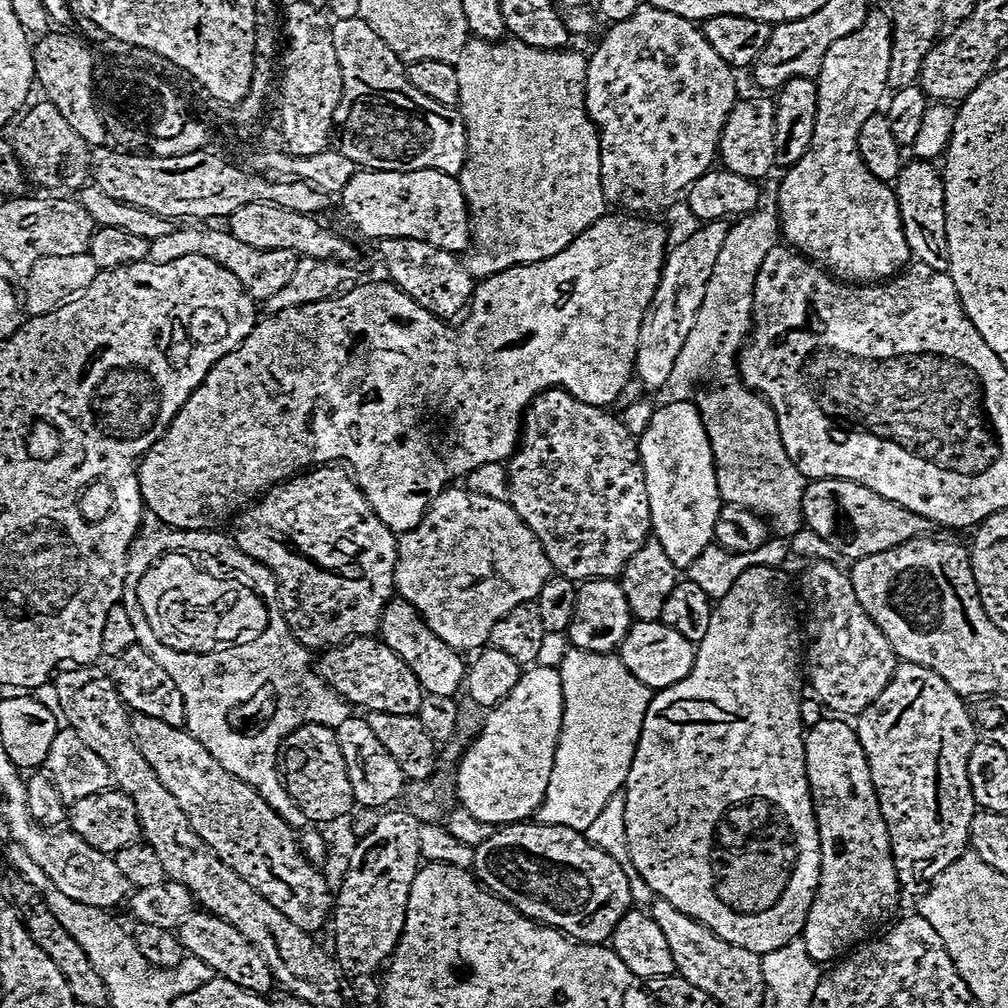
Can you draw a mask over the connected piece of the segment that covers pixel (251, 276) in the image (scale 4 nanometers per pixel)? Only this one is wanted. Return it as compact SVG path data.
M192 226L196 228L177 227L170 234L162 234L162 238L154 238L148 246L148 259L155 264L174 262L174 258L186 258L186 254L198 254L202 258L210 258L218 262L218 266L226 266L238 282L252 295L257 302L266 302L278 290L282 290L294 278L298 263L297 253L288 248L282 250L262 250L258 246L246 246L246 242L238 242L234 234L212 226Z

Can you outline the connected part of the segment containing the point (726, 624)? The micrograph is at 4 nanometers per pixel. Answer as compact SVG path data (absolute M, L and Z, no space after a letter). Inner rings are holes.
M750 566L738 574L738 582L725 596L715 601L710 630L698 642L696 662L690 674L674 686L659 689L653 695L642 722L640 737L628 771L625 794L626 840L629 856L638 875L646 880L659 899L678 906L682 914L702 922L718 938L734 946L763 954L778 950L786 942L797 939L804 931L806 914L820 880L820 839L816 829L816 810L812 806L812 791L808 789L808 771L804 765L805 725L800 725L800 680L802 684L802 649L806 640L802 635L802 620L796 617L792 605L792 588L788 576L780 566Z

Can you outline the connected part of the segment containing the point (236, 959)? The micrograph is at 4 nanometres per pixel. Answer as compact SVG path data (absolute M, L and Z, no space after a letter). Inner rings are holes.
M194 910L190 918L186 918L186 922L180 924L178 935L185 953L202 958L202 962L206 962L206 966L210 966L217 977L234 982L240 988L261 994L271 993L272 986L274 988L274 977L270 966L246 938L246 934L234 930L230 922L213 916L210 912Z

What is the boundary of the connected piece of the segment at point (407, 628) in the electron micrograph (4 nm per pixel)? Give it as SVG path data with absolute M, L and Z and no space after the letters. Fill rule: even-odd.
M407 602L399 603L400 604L393 603L384 613L382 621L382 639L384 643L390 646L390 650L394 650L400 655L406 662L406 666L410 666L410 670L414 670L417 673L419 673L422 668L420 660L428 659L429 680L426 680L427 695L455 697L457 693L461 691L461 681L463 681L466 676L465 657L457 652L455 648L452 648L444 642L411 604ZM443 664L445 664L444 676L448 680L439 680L439 668L442 667Z

